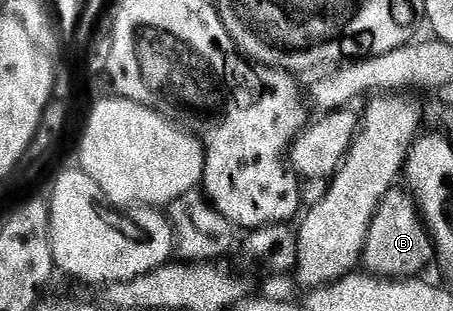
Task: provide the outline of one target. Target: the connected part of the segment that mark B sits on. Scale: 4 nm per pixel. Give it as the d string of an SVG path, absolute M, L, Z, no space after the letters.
M405 189L389 191L379 201L375 217L367 233L367 245L361 254L361 263L368 274L382 281L412 279L434 260L435 248L425 221L417 209L417 202Z

